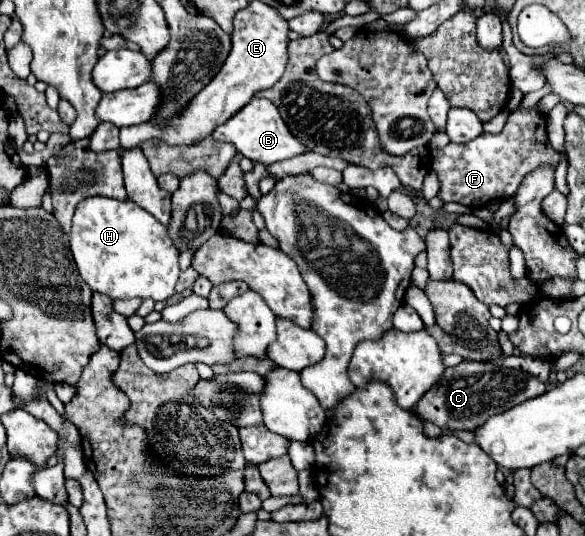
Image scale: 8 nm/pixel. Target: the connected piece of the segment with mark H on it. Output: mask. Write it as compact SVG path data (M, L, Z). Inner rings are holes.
M83 199L73 215L69 245L77 269L91 291L111 299L141 297L153 301L165 301L175 293L179 251L169 239L167 227L129 199Z

